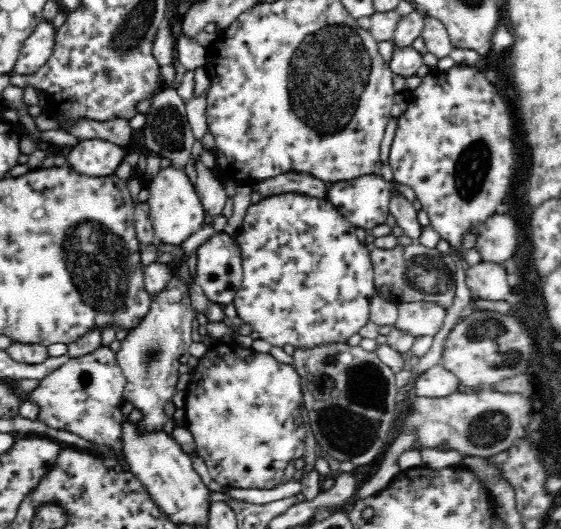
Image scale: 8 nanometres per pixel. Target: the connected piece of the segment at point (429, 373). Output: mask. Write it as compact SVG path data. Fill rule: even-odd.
M438 363L418 377L413 392L425 397L443 397L457 391L459 384L457 377Z

